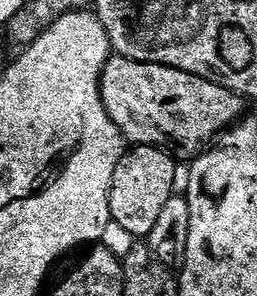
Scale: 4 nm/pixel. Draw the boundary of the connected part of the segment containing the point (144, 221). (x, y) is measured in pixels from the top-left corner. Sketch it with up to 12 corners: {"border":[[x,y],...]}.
{"border":[[130,146],[111,177],[110,220],[148,237],[177,191],[178,160]]}

